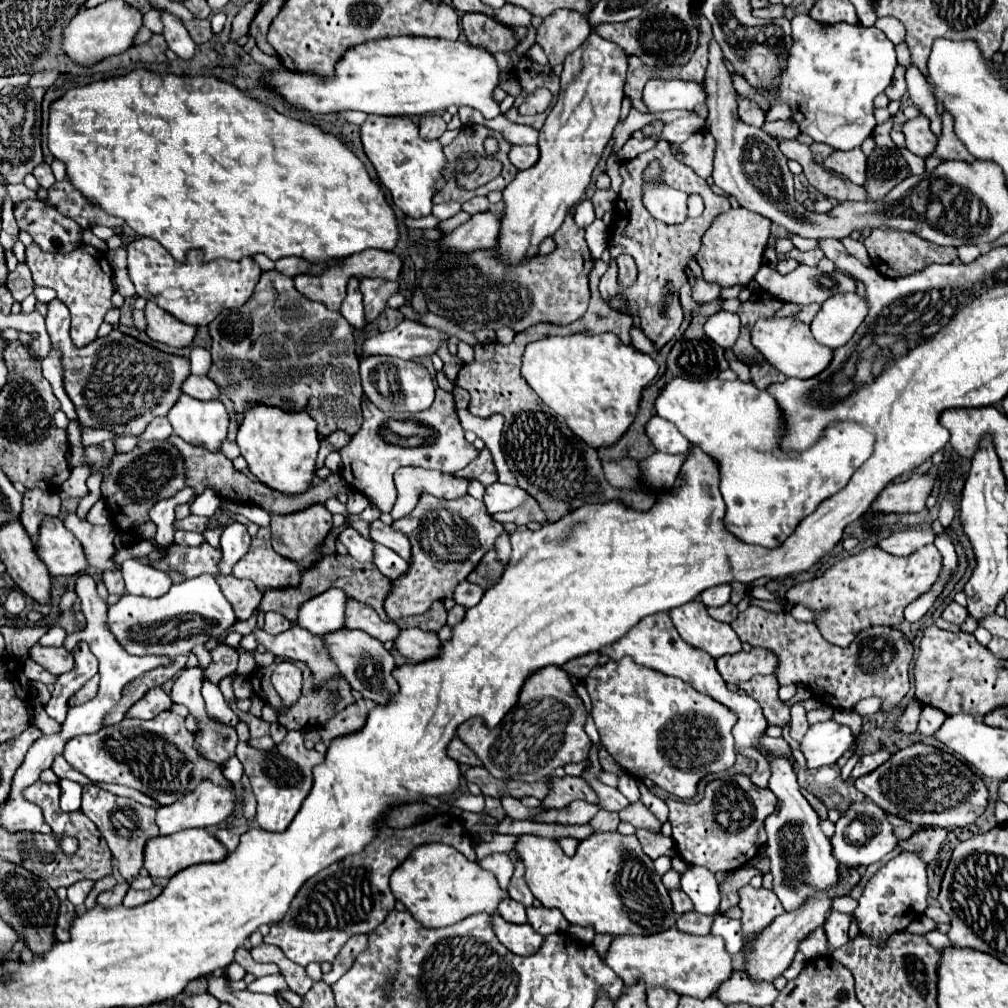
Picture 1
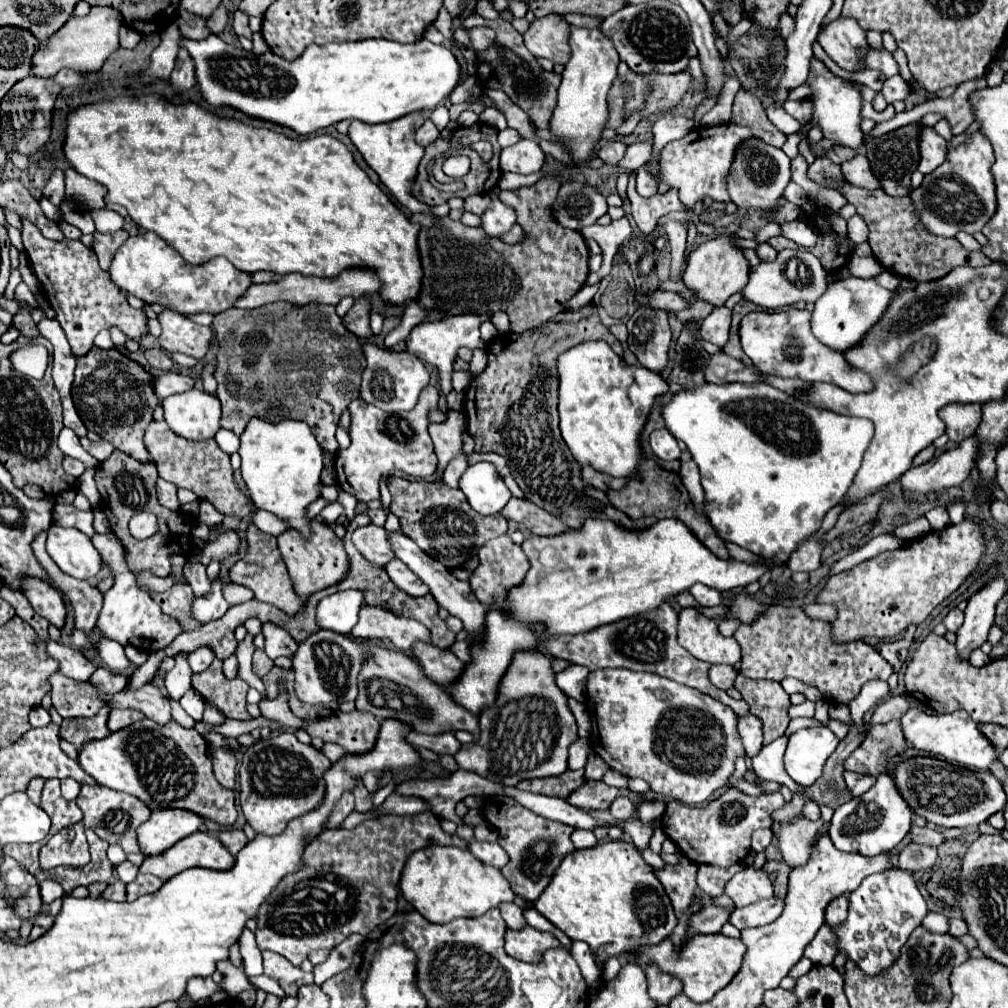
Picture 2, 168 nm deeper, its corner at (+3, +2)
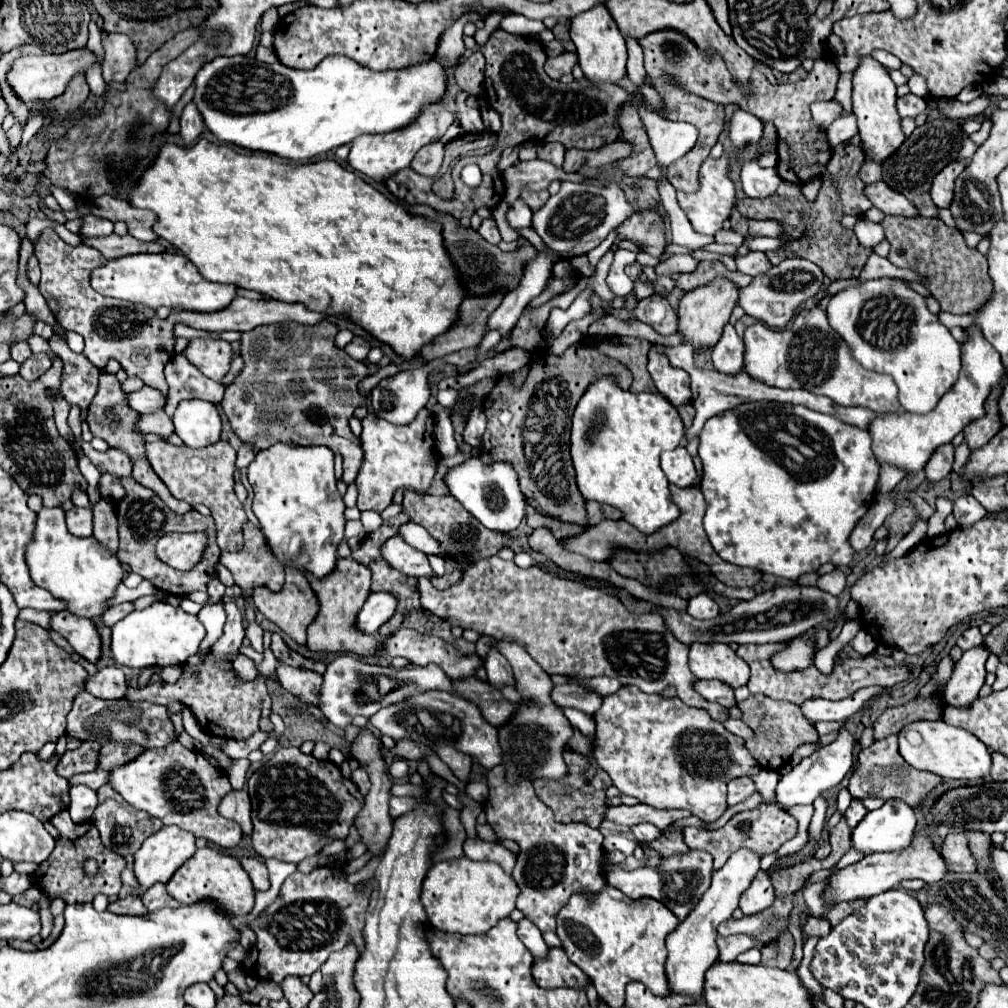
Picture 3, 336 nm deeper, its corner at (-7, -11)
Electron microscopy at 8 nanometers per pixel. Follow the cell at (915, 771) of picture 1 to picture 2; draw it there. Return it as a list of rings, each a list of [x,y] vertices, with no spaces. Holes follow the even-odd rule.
[[[915,757],[899,763],[893,771],[893,781],[907,801],[907,805],[929,823],[943,827],[967,827],[975,829],[987,821],[993,813],[1005,807],[1005,789],[1001,779],[989,771],[971,771],[941,759]]]

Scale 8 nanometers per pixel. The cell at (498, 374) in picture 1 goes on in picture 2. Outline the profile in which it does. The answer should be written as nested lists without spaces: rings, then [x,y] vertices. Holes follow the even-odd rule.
[[[593,303],[581,307],[579,311],[563,311],[553,321],[547,321],[539,329],[527,331],[523,335],[507,333],[497,335],[493,343],[487,345],[489,365],[487,369],[475,377],[471,387],[467,389],[467,401],[465,401],[465,415],[467,415],[467,431],[475,439],[475,453],[497,453],[507,459],[507,465],[511,469],[511,475],[515,477],[517,485],[525,493],[525,497],[539,505],[541,509],[553,513],[561,521],[565,521],[571,529],[581,529],[585,519],[609,519],[619,527],[625,527],[629,531],[641,531],[645,527],[651,527],[657,523],[655,517],[643,517],[643,519],[629,519],[625,513],[617,511],[603,491],[597,491],[581,481],[581,465],[573,459],[569,447],[565,445],[561,433],[559,433],[559,415],[557,415],[557,357],[565,353],[565,349],[571,349],[573,345],[579,345],[589,339],[601,339],[613,347],[613,351],[623,357],[621,343],[611,335],[611,331],[601,323],[597,309]]]

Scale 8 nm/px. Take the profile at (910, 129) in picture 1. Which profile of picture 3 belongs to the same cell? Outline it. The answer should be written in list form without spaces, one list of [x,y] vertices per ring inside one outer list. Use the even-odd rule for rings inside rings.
[[[951,162],[947,164],[933,180],[933,186],[931,186],[931,198],[935,202],[935,206],[939,208],[947,208],[947,202],[951,202],[951,194],[953,194],[953,184],[955,184],[955,178],[963,172],[965,164],[963,162]]]

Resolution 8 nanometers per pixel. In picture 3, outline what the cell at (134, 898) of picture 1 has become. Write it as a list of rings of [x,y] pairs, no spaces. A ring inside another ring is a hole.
[[[159,882],[153,884],[153,886],[141,896],[141,900],[143,900],[143,904],[145,904],[145,908],[147,908],[149,912],[159,910],[159,908],[165,908],[165,906],[169,906],[169,908],[179,908],[179,906],[181,906],[175,898],[171,898],[171,896],[167,894],[165,886],[159,884]]]

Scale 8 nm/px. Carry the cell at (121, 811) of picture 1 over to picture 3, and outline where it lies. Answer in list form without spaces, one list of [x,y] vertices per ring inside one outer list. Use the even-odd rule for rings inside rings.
[[[101,786],[99,790],[97,790],[97,796],[99,796],[99,804],[97,804],[97,808],[95,808],[95,814],[93,814],[93,824],[99,828],[99,832],[101,832],[101,842],[109,848],[109,850],[113,850],[113,852],[117,852],[117,854],[121,854],[121,856],[127,856],[127,854],[135,854],[137,850],[139,850],[139,846],[145,842],[145,838],[147,836],[151,836],[151,834],[155,834],[155,832],[159,832],[161,830],[161,822],[155,818],[155,816],[151,816],[151,814],[147,814],[147,812],[139,812],[139,810],[135,810],[131,804],[127,804],[115,790],[111,790],[111,786]]]

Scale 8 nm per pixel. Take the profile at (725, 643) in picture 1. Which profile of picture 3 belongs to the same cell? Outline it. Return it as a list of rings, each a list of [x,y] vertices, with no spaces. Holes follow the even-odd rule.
[[[693,642],[689,646],[689,666],[697,678],[721,680],[731,688],[739,688],[749,680],[747,662],[721,642]]]

